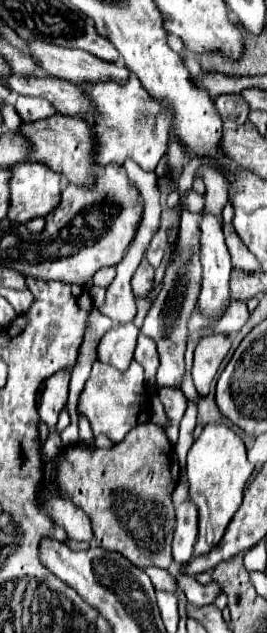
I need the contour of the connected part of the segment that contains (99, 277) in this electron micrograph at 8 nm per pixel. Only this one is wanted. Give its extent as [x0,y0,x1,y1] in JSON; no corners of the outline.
[93,265,115,287]

